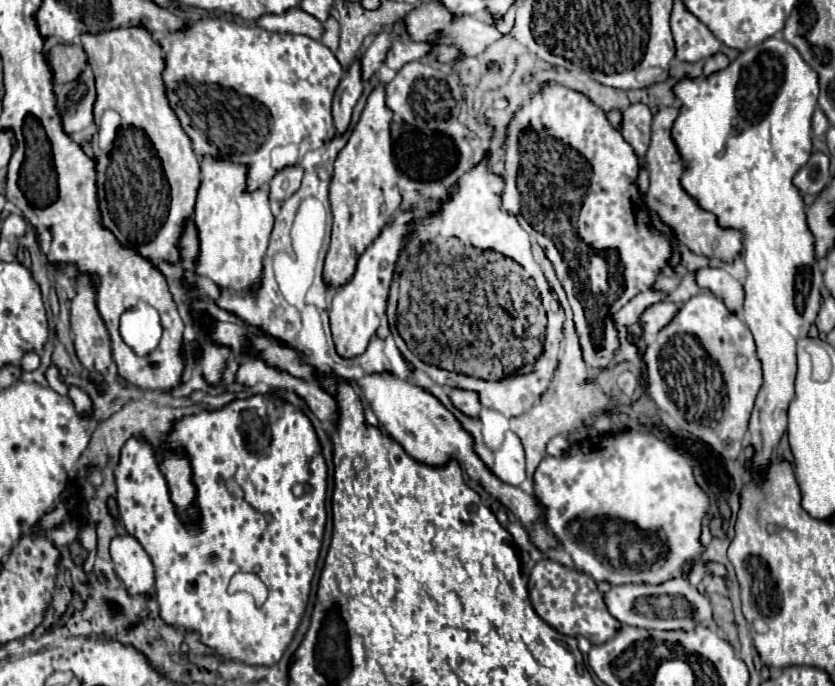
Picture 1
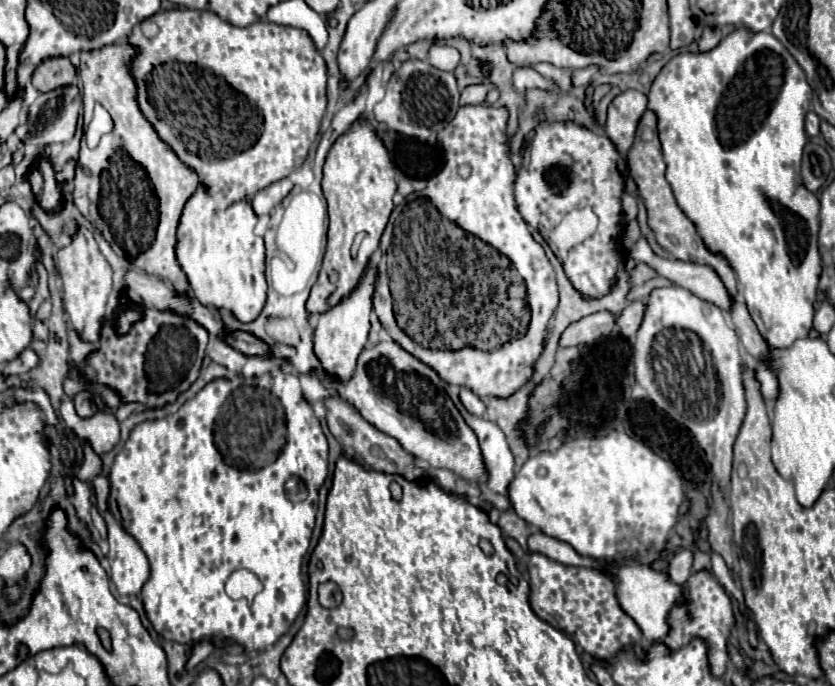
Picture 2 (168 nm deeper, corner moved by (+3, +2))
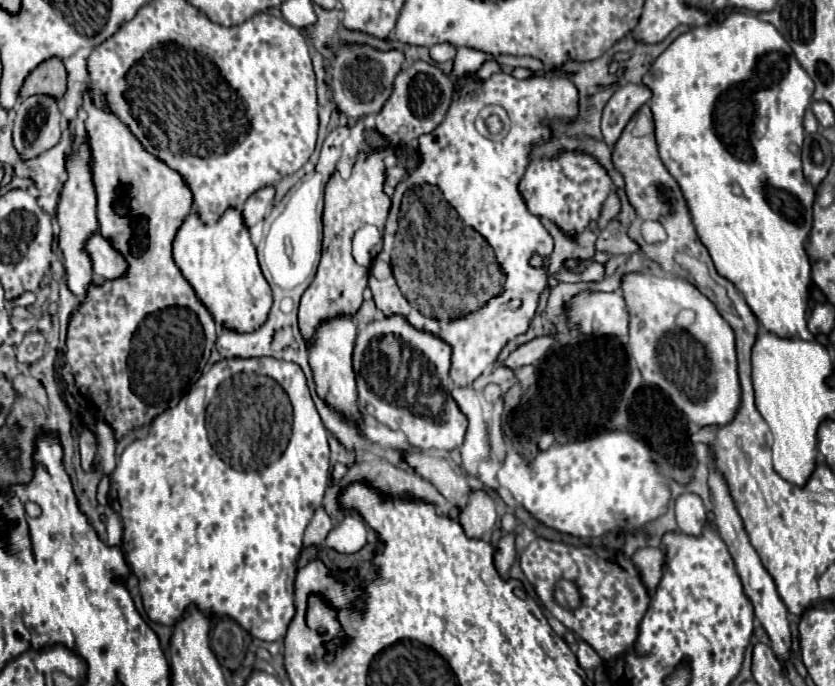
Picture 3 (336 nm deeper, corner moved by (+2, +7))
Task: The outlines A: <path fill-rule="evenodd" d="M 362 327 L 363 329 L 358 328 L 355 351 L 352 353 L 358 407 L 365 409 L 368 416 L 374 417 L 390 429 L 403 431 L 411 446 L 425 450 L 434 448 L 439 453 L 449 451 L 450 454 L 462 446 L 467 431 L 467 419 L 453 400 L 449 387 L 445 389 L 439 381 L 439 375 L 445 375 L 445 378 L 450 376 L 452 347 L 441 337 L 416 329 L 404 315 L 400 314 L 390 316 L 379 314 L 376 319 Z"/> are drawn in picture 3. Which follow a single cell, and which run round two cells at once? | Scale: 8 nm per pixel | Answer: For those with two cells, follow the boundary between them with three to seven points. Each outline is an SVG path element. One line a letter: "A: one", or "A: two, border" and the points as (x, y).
A: one

